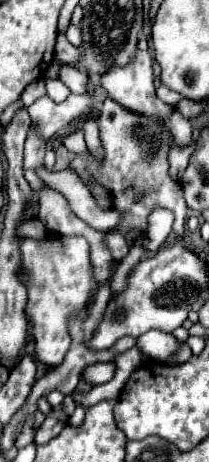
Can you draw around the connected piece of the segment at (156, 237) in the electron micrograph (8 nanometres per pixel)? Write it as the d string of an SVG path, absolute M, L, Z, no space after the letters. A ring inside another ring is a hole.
M153 209L149 215L149 229L145 233L145 245L163 245L173 225L173 213L167 209Z

